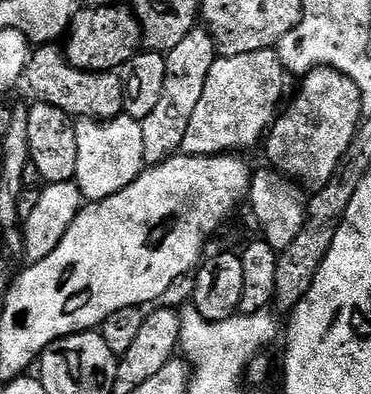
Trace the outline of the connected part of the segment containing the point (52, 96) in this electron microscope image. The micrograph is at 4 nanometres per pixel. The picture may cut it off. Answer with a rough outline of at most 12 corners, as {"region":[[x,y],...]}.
{"region":[[57,46],[26,64],[34,99],[75,120],[123,114],[122,79],[80,71]]}

